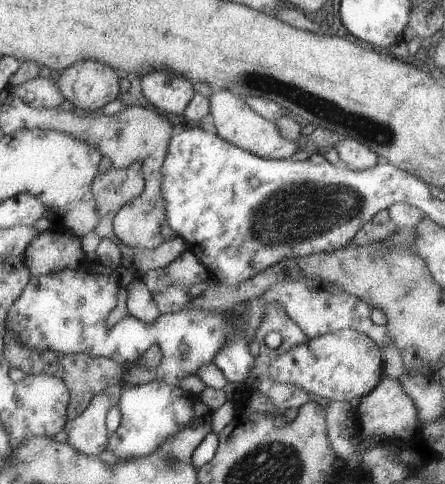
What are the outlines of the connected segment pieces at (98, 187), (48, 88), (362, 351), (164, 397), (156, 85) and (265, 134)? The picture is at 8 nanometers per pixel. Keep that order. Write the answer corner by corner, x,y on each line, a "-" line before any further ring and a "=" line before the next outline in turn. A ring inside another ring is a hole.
139,162
129,164
127,168
111,167
105,173
95,172
91,183
91,194
95,200
95,210
99,222
94,228
99,238
116,241
112,229
112,218
120,207
139,196
144,187
144,176
=
36,77
15,86
8,86
10,92
30,104
33,108
55,108
64,98
59,94
54,77
=
346,328
329,332
325,336
310,338
307,344
289,348
279,354
267,368
269,380
289,382
295,387
305,390
311,396
321,396
333,402
348,402
353,398
361,398
371,388
375,388
382,377
380,350
366,334
=
159,380
145,384
129,384
123,381
117,401
120,420
116,430
107,438
105,450
111,452
119,461
135,460
149,456
163,440
179,432
193,418
191,404
197,396
181,390
178,386
163,384
=
149,72
140,80
141,92
153,107
167,114
183,114
193,90
191,83
181,76
167,72
=
225,89
215,92
209,96
208,104
216,135
241,150
246,150
261,158
285,160
290,159
295,152
301,149
297,141
281,138
274,122
263,118
255,110
251,110
242,97
237,97
232,92

